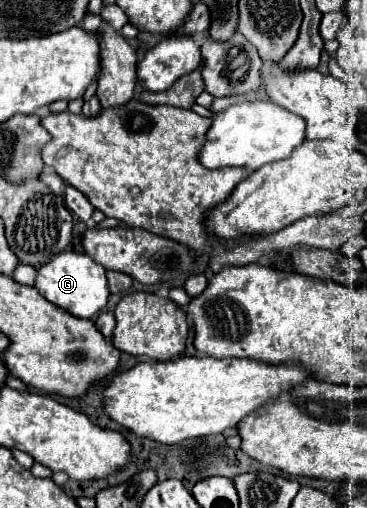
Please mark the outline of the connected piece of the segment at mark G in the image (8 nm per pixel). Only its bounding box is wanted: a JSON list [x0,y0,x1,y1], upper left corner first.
[35,251,111,319]

